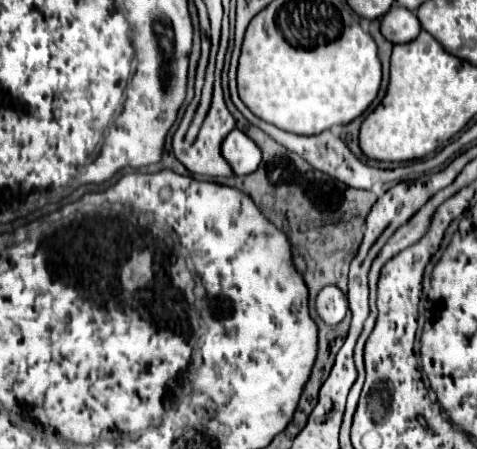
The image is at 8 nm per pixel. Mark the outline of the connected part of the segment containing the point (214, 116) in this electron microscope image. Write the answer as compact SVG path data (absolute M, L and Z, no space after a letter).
M210 105L210 111L200 127L200 133L192 147L182 155L174 155L188 171L206 177L228 177L232 175L230 165L220 155L220 145L224 137L234 129L234 117L226 105Z

